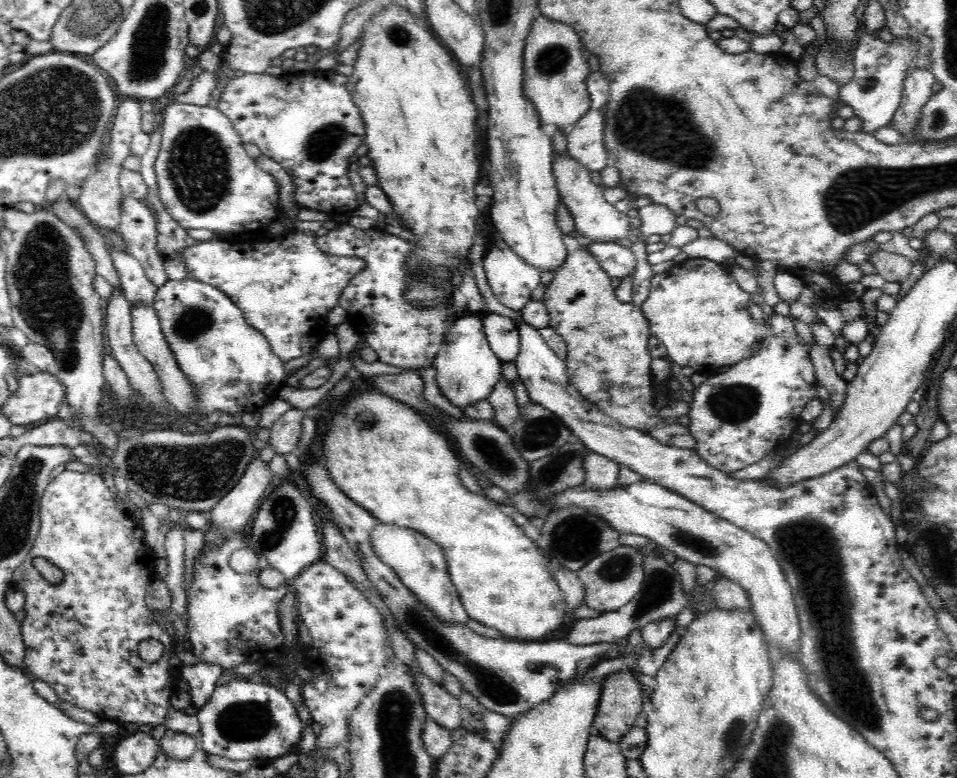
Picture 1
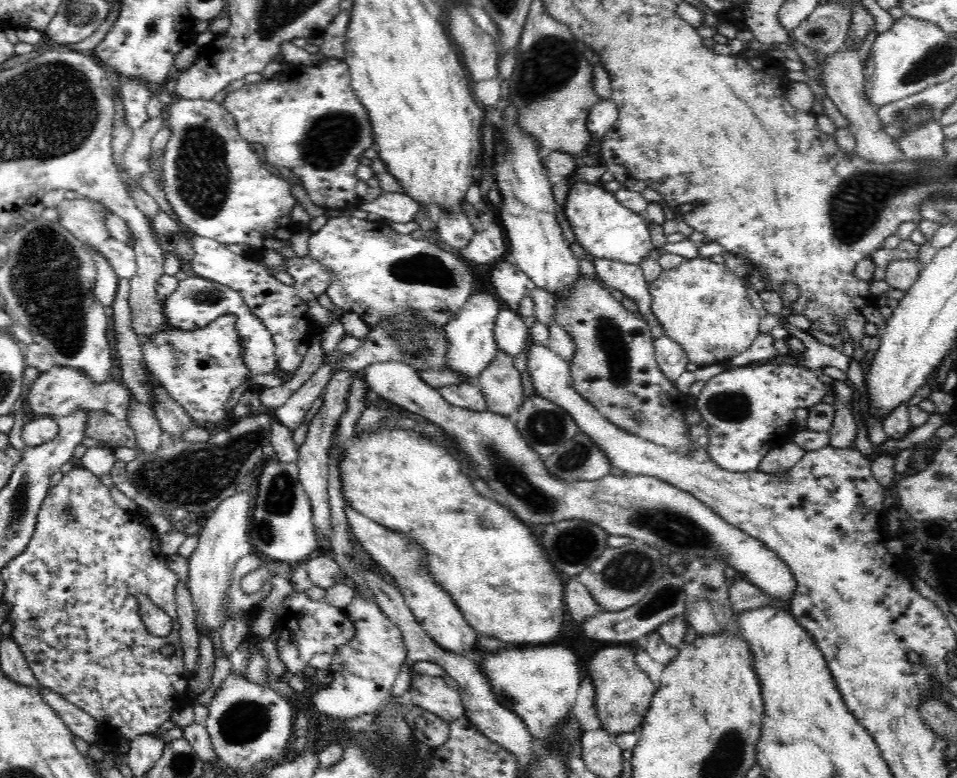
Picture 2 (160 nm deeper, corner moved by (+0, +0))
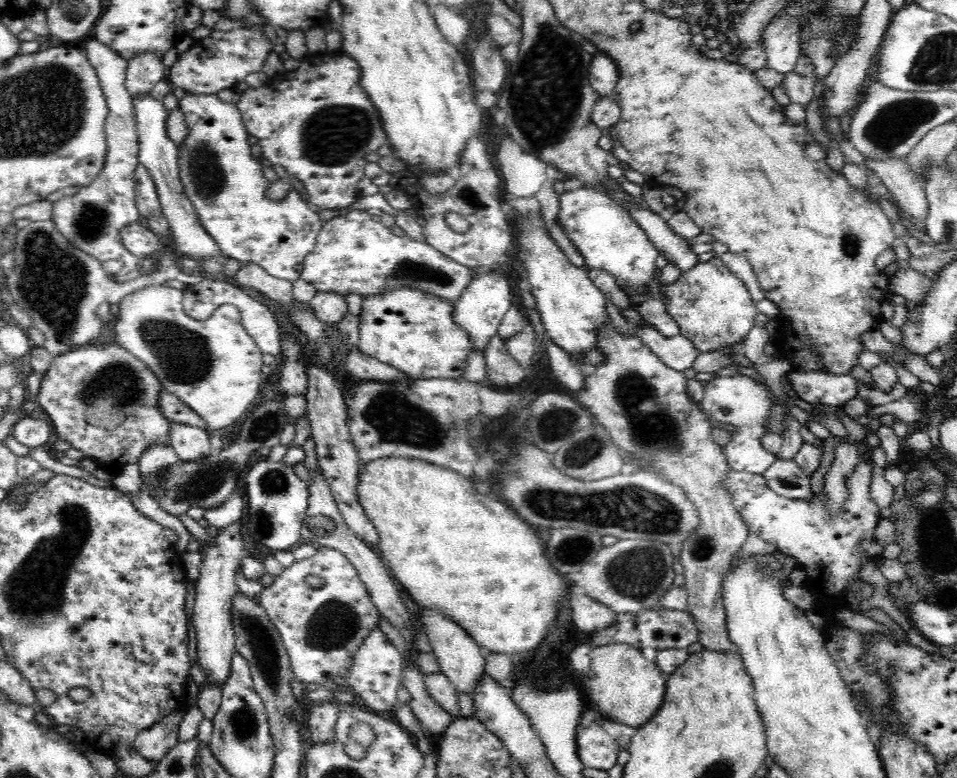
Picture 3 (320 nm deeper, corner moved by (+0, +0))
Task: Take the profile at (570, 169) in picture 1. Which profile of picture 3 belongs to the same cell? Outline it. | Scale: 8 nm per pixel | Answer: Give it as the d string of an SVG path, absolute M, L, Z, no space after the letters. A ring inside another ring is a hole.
M581 185L569 187L567 192L559 196L559 200L559 223L564 227L566 236L582 254L587 265L591 269L606 270L608 274L612 274L621 289L624 286L629 286L635 292L649 290L648 284L652 282L652 276L656 272L656 258L658 258L659 252L656 250L655 244L652 244L646 236L645 230L642 230L632 218L632 215L605 192Z

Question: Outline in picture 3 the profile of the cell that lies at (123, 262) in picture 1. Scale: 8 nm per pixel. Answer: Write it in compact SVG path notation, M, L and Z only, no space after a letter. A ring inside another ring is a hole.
M95 36L87 39L81 46L82 51L86 54L90 65L96 70L102 91L107 99L109 108L108 118L105 124L105 134L107 139L107 155L104 168L94 177L92 183L86 188L81 188L74 196L64 196L58 202L53 203L52 222L58 232L61 232L74 248L83 250L86 254L93 256L100 262L108 262L108 260L118 260L121 262L121 269L113 274L113 276L126 276L132 270L140 268L140 259L134 256L122 242L122 227L134 222L141 222L141 216L136 205L136 186L134 182L134 170L139 164L139 137L134 110L133 98L128 92L126 83L127 64L128 62L114 48L108 47L104 41L100 41Z

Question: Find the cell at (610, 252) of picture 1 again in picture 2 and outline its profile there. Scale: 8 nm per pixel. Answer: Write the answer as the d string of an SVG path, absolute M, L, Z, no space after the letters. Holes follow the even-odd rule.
M593 257L593 264L600 278L608 288L620 290L624 296L634 300L638 312L644 317L652 332L652 337L662 338L666 335L664 327L656 319L652 311L652 295L648 288L649 282L642 275L642 268L637 264L624 264L619 260Z

